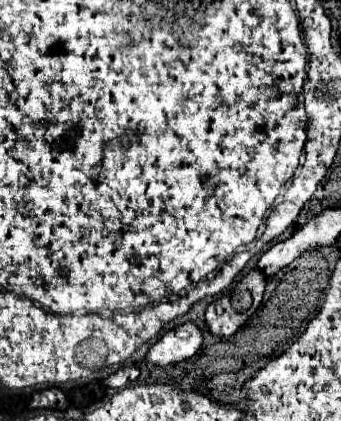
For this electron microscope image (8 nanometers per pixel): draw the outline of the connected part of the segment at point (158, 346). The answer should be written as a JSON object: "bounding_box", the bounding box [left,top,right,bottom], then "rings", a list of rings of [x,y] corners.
{"bounding_box":[146,322,202,368],"rings":[[[187,322],[176,330],[166,332],[156,344],[152,344],[152,348],[146,354],[146,360],[154,366],[164,368],[168,364],[194,356],[200,344],[202,344],[202,332],[193,323]]]}

